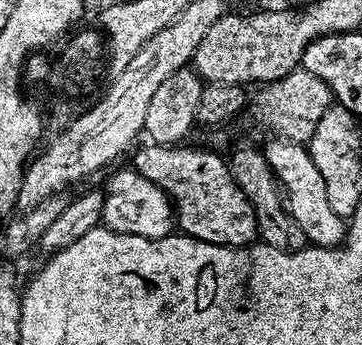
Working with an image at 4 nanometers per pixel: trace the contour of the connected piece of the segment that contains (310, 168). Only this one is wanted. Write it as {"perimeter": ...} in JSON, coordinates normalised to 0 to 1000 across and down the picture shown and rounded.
{"perimeter":[[[793,409],[751,412],[762,414],[727,417],[724,435],[746,490],[762,507],[765,533],[779,545],[779,574],[801,629],[823,641],[823,664],[834,664],[854,707],[936,716],[956,678],[956,641],[934,629],[923,606],[912,606],[912,583],[901,574],[901,525],[890,525],[890,501],[878,501],[878,478],[867,478],[848,423]]]}

